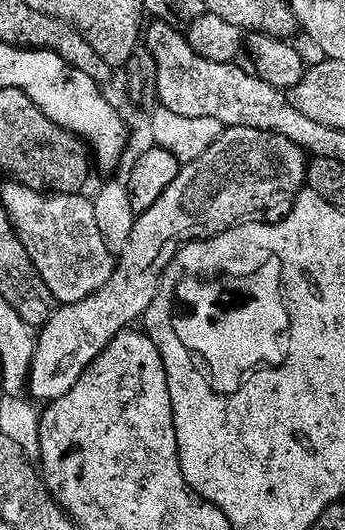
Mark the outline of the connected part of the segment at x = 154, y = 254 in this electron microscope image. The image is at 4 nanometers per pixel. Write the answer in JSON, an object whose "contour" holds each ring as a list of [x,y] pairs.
{"contour":[[[246,127],[224,128],[215,145],[211,145],[211,149],[203,153],[203,157],[184,164],[179,177],[175,177],[175,181],[167,185],[167,193],[163,193],[163,197],[159,197],[159,201],[155,201],[151,209],[136,216],[131,237],[116,256],[113,276],[107,281],[107,285],[103,285],[103,289],[99,289],[83,301],[58,306],[45,325],[40,328],[35,339],[31,362],[28,364],[29,391],[34,396],[29,395],[34,400],[62,399],[120,331],[130,330],[136,324],[133,323],[136,319],[137,322],[144,320],[147,309],[151,309],[151,301],[155,301],[157,296],[155,276],[162,270],[171,253],[187,243],[212,239],[214,235],[222,235],[232,227],[260,216],[257,214],[267,210],[269,203],[279,202],[281,195],[296,196],[306,183],[307,156],[300,147],[287,141],[287,137]]]}

